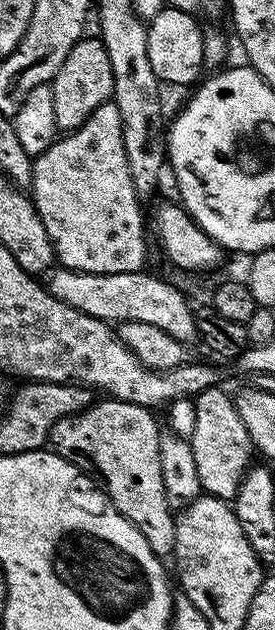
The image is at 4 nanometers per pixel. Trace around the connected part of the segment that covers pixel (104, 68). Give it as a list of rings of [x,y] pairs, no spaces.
[[[83,36],[75,44],[72,52],[64,64],[60,64],[60,72],[56,72],[53,82],[49,83],[52,88],[52,101],[56,111],[56,124],[59,131],[69,132],[80,128],[100,108],[100,104],[111,101],[114,96],[112,84],[112,63],[108,60],[108,52],[104,48],[101,37]]]

